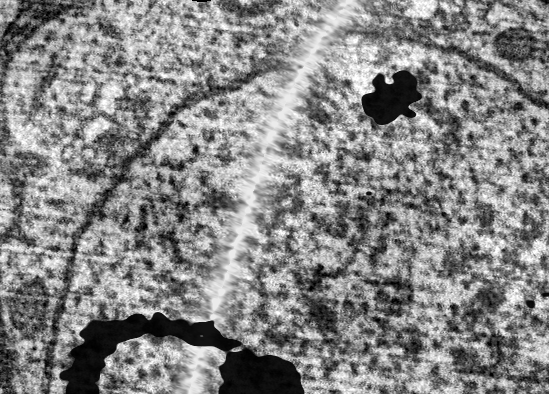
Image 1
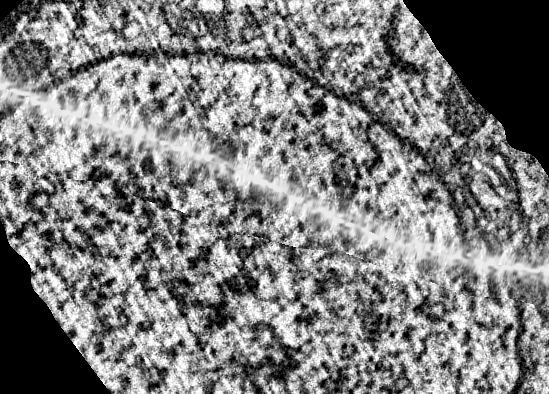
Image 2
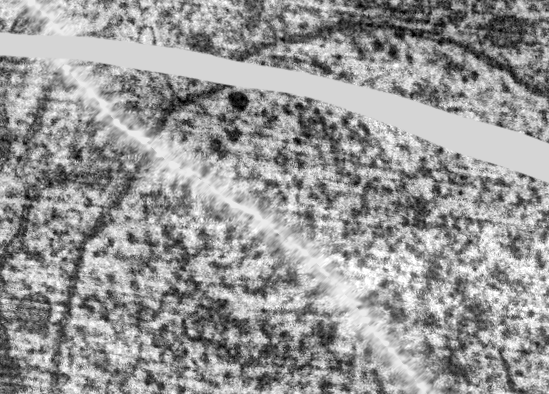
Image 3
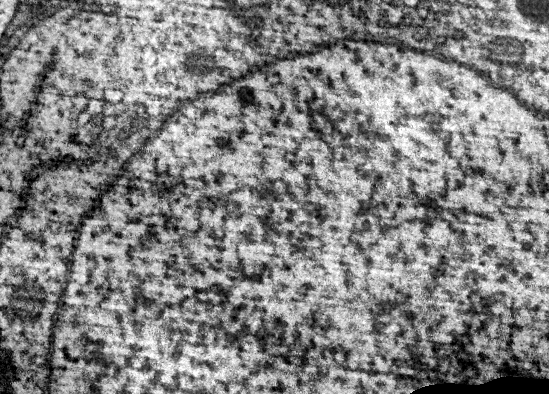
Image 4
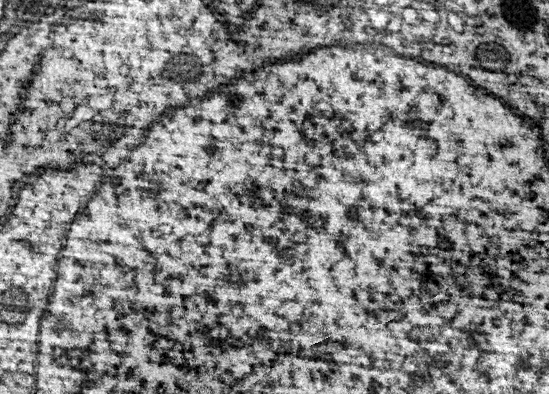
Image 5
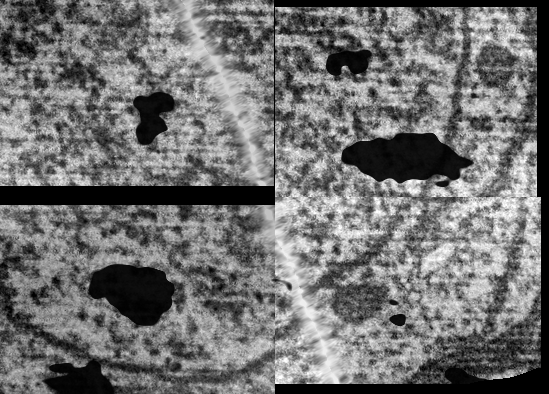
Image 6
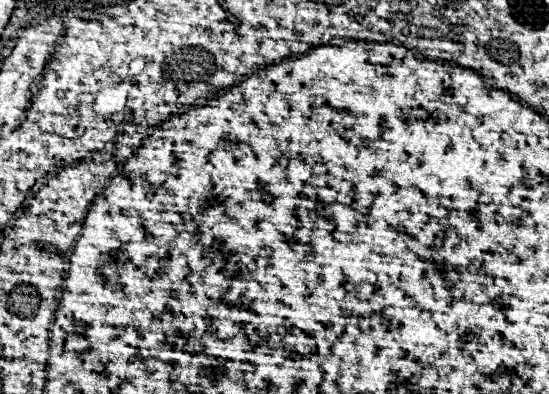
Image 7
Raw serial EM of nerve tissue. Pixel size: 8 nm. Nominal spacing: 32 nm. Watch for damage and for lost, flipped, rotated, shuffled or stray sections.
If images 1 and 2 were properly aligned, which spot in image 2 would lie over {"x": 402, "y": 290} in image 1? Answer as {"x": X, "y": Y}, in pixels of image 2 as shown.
{"x": 287, "y": 362}

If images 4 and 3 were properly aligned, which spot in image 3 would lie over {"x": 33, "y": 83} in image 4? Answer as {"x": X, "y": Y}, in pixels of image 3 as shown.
{"x": 36, "y": 99}

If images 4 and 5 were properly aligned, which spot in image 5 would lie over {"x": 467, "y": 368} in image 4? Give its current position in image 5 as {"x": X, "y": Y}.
{"x": 480, "y": 363}

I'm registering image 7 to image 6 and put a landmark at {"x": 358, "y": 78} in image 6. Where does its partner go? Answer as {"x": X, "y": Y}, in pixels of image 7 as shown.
{"x": 162, "y": 303}

